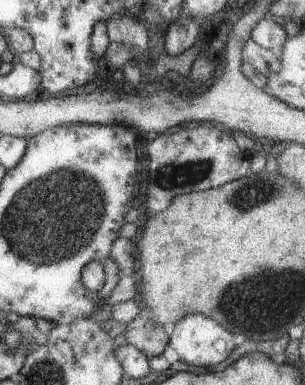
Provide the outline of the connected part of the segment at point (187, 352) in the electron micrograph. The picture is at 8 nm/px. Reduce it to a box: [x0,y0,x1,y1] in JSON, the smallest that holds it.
[168,314,235,368]

